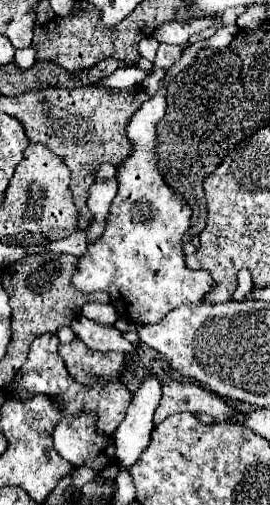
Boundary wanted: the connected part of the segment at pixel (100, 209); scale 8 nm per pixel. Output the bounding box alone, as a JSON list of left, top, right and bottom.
[87,180,117,240]

